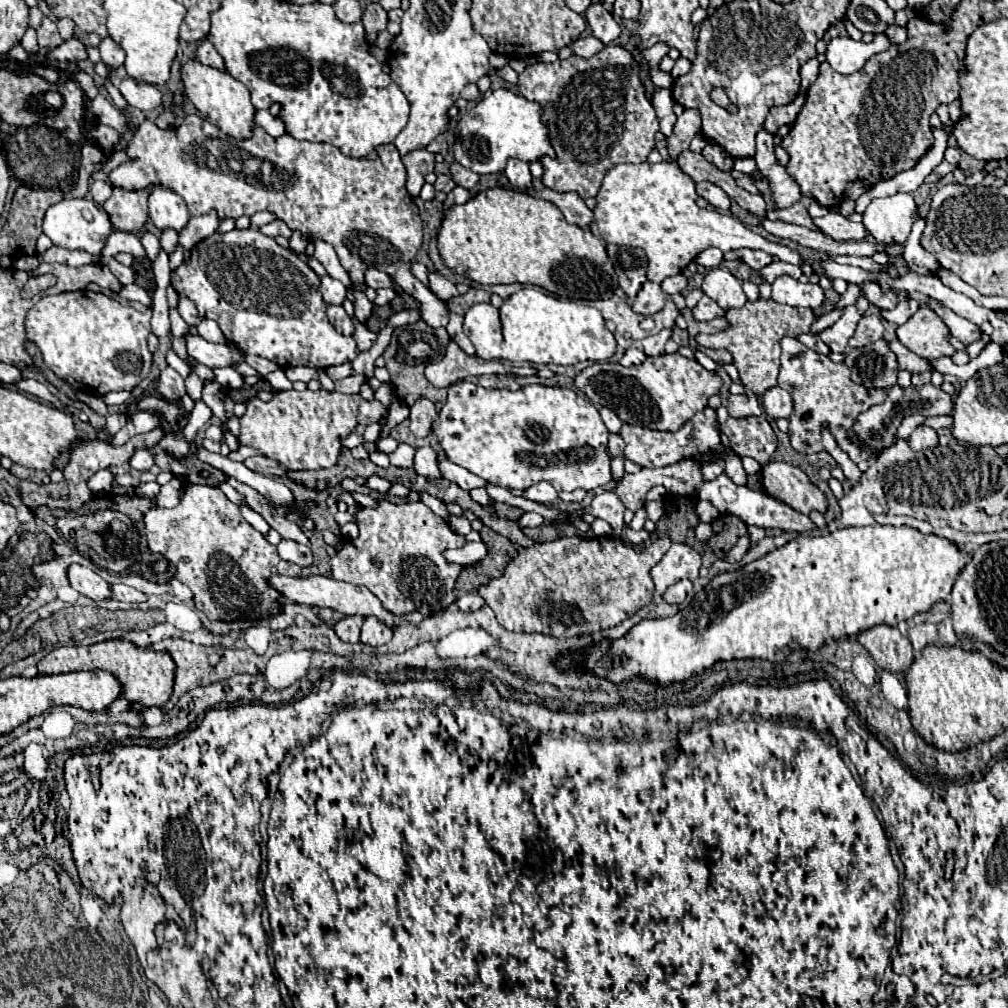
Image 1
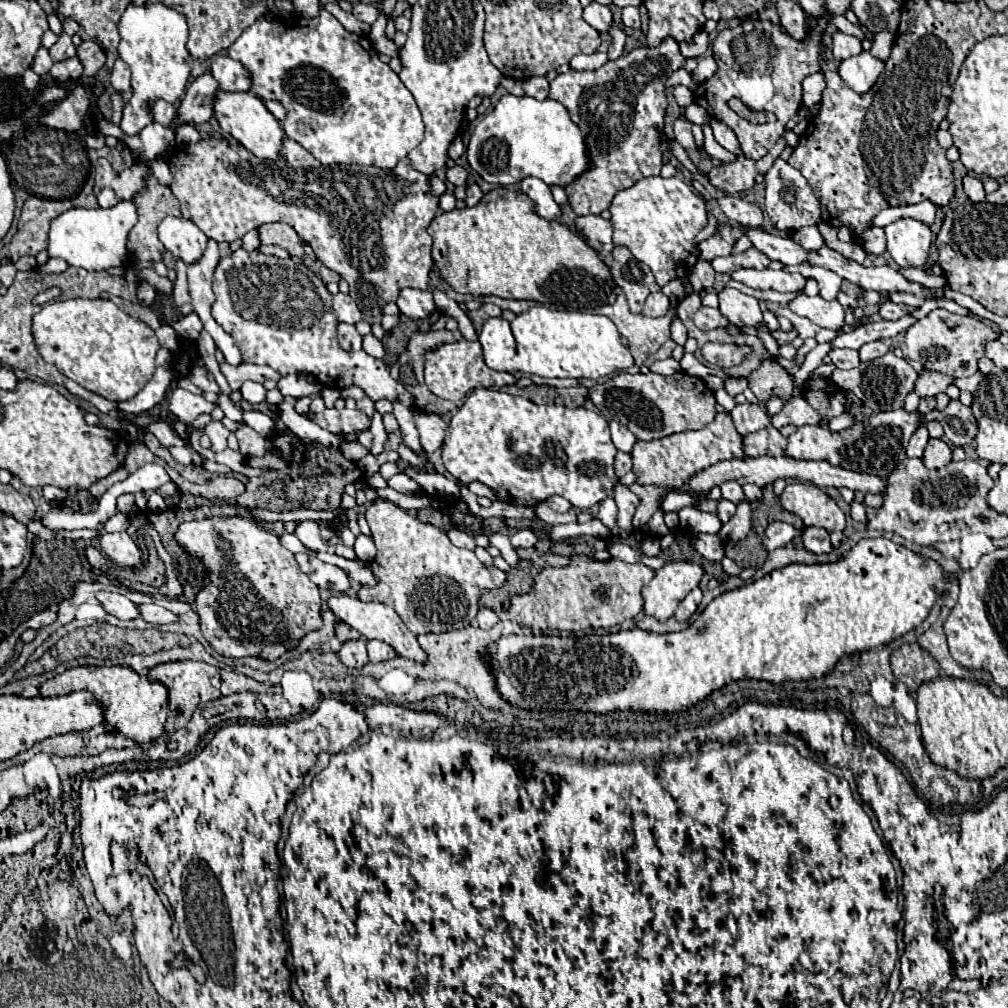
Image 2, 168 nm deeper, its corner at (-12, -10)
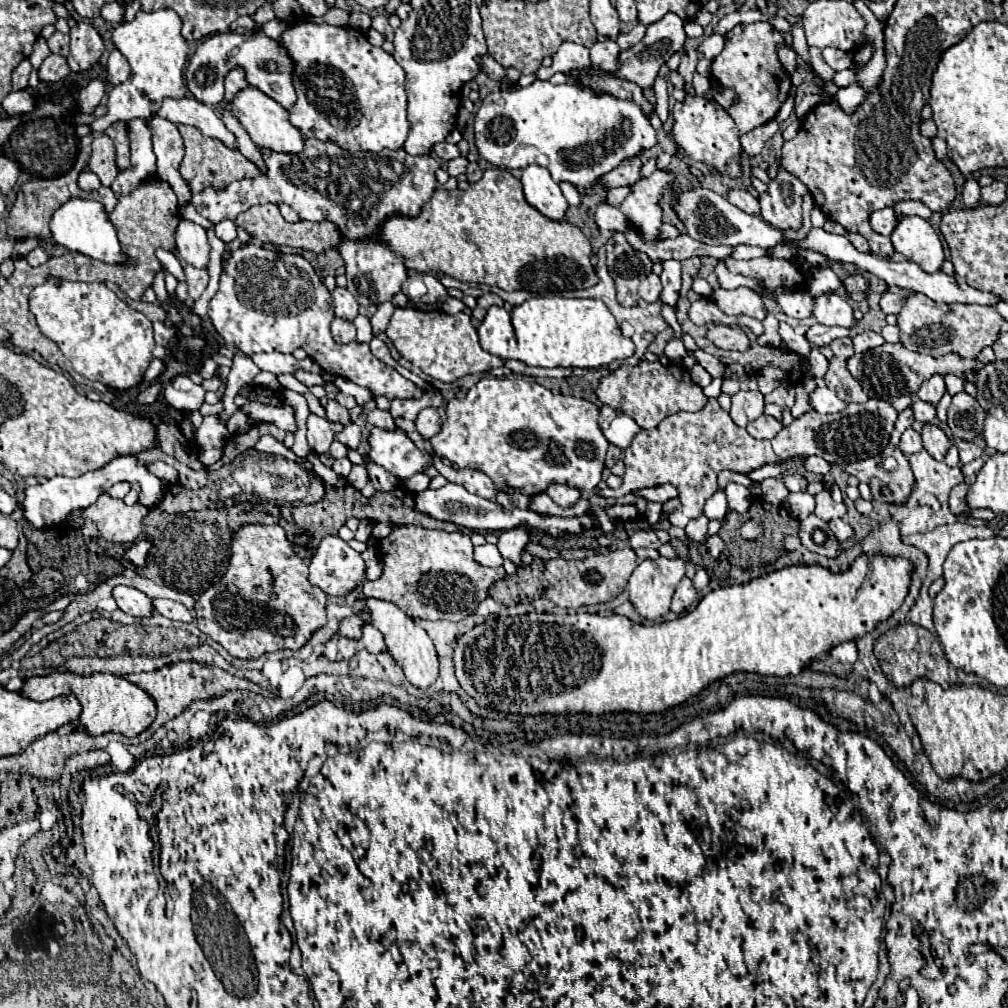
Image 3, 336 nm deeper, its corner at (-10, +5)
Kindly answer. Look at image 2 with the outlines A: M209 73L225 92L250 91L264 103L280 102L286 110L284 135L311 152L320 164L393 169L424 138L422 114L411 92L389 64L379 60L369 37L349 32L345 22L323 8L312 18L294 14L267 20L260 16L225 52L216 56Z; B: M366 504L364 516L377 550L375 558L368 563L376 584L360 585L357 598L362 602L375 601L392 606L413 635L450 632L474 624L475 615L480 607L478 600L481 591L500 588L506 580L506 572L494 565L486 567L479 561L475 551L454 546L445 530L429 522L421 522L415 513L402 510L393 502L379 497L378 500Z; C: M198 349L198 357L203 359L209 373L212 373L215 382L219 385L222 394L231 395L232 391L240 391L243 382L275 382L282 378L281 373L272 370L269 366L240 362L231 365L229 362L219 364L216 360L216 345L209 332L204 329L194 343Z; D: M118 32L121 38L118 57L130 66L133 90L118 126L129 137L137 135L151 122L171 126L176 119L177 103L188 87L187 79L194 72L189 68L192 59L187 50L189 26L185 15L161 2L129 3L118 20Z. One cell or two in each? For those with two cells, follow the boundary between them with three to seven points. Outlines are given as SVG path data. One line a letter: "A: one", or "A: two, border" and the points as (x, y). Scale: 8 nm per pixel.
A: two, border (224, 52), (239, 61), (247, 70), (251, 80), (250, 90)
B: one
C: two, border (219, 364), (219, 370), (231, 391)
D: two, border (176, 104), (161, 98), (156, 99), (149, 106), (154, 121)

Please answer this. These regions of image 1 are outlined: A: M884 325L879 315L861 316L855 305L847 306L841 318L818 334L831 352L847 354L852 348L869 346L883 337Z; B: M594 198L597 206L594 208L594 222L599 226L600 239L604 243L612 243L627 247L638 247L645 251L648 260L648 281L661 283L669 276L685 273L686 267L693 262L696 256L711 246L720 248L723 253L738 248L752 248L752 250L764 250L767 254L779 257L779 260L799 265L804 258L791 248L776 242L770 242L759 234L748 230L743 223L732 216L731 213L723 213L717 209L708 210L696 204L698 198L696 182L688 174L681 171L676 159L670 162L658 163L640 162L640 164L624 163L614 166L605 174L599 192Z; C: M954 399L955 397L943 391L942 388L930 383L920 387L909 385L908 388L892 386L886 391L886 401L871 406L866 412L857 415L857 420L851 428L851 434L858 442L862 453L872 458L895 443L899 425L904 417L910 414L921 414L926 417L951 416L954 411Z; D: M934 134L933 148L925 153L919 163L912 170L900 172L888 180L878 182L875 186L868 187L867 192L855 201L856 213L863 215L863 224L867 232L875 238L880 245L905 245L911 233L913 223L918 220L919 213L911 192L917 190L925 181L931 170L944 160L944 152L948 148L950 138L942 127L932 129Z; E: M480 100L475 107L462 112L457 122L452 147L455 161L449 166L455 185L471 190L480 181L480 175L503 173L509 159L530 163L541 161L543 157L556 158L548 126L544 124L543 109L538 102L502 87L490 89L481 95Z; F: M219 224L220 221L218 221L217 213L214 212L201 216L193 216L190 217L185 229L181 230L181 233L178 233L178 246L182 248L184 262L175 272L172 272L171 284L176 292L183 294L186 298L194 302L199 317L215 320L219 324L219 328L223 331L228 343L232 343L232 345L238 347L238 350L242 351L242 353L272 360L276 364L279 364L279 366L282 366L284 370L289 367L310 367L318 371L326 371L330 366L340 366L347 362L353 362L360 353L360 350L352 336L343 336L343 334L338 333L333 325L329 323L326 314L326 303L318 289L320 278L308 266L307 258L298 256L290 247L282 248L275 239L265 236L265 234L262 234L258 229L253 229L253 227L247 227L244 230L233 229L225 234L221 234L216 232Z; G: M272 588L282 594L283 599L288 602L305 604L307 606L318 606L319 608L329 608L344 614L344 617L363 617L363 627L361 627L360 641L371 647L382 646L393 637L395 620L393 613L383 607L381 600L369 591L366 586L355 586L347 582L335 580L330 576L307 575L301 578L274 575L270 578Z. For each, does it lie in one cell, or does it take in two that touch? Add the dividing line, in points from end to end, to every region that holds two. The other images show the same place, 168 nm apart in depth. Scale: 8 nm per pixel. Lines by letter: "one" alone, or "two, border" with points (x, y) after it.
A: two, border (862, 316), (847, 343), (850, 348)
B: one
C: one
D: two, border (910, 194), (908, 192), (898, 192), (888, 196), (876, 197), (862, 214)
E: two, border (455, 161), (458, 161), (474, 173), (480, 174)
F: two, border (215, 232), (200, 241), (191, 250), (189, 259), (184, 262)
G: two, border (363, 618), (372, 616), (394, 628)

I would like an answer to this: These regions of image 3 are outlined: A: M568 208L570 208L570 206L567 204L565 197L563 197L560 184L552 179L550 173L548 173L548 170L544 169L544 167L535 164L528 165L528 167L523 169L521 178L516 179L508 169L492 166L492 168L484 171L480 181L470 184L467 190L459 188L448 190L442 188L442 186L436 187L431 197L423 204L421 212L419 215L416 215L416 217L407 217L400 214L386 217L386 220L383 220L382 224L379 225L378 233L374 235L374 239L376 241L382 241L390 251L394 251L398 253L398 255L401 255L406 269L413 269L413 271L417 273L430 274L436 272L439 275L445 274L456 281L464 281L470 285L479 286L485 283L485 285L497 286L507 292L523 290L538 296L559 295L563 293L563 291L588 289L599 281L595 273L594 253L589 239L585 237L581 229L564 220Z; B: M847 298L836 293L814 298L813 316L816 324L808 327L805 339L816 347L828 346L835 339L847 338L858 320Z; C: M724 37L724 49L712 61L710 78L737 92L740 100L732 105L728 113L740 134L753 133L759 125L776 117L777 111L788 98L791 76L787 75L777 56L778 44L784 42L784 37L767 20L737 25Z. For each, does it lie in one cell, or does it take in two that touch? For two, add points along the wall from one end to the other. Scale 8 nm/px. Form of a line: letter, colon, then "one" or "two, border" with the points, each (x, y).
A: two, border (520, 179), (522, 194), (533, 207), (553, 220), (563, 220)
B: two, border (816, 323), (843, 326), (849, 329)
C: one

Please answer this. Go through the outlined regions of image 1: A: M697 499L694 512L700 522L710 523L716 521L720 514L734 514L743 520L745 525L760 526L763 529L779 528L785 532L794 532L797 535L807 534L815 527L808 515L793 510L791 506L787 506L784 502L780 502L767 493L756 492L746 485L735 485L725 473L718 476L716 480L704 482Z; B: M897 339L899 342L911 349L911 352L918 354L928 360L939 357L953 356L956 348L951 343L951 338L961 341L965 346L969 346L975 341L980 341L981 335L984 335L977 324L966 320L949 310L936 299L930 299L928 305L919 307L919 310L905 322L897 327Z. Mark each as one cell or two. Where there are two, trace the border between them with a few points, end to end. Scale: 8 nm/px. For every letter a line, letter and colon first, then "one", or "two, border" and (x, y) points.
A: two, border (698, 500), (705, 499), (720, 513)
B: two, border (928, 304), (944, 321), (951, 337)

